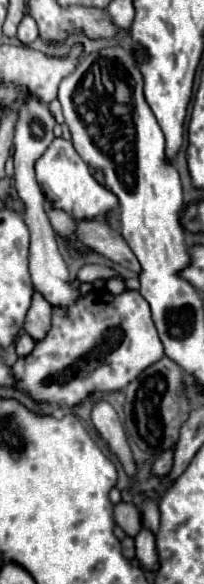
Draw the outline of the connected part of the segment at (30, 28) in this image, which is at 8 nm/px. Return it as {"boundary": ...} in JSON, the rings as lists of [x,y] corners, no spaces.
{"boundary":[[[25,16],[25,18],[21,20],[17,38],[19,38],[19,42],[25,44],[25,46],[29,46],[29,44],[37,38],[37,24],[35,24],[35,20],[33,20],[31,16]]]}

